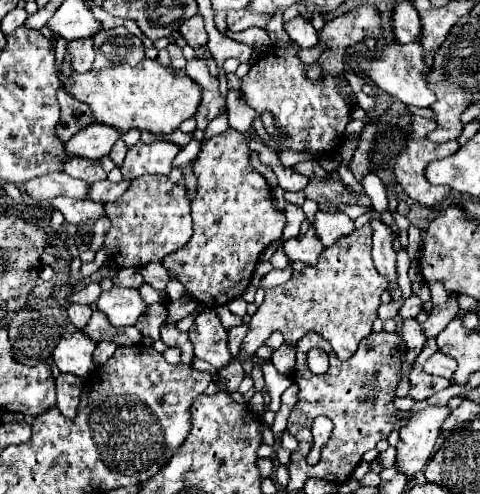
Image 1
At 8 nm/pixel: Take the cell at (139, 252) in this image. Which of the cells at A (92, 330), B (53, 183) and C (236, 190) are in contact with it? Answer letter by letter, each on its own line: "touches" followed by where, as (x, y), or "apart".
A: apart
B: apart
C: touches (191, 234)

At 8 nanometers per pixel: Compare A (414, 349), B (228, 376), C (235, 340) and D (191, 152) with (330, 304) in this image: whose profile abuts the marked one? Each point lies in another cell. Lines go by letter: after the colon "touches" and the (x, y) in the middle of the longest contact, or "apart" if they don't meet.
A: apart
B: touches (241, 365)
C: touches (243, 340)
D: apart

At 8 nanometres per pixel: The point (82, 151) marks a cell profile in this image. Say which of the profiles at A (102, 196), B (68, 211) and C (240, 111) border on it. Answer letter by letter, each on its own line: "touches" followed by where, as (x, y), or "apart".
A: apart
B: apart
C: apart

